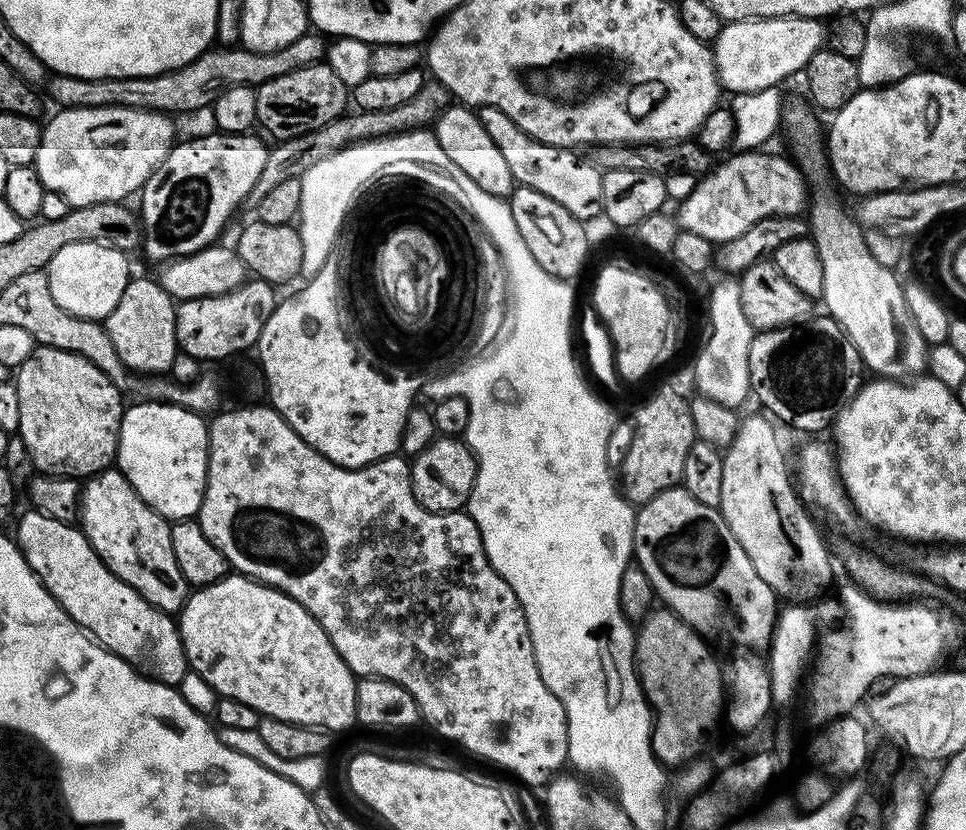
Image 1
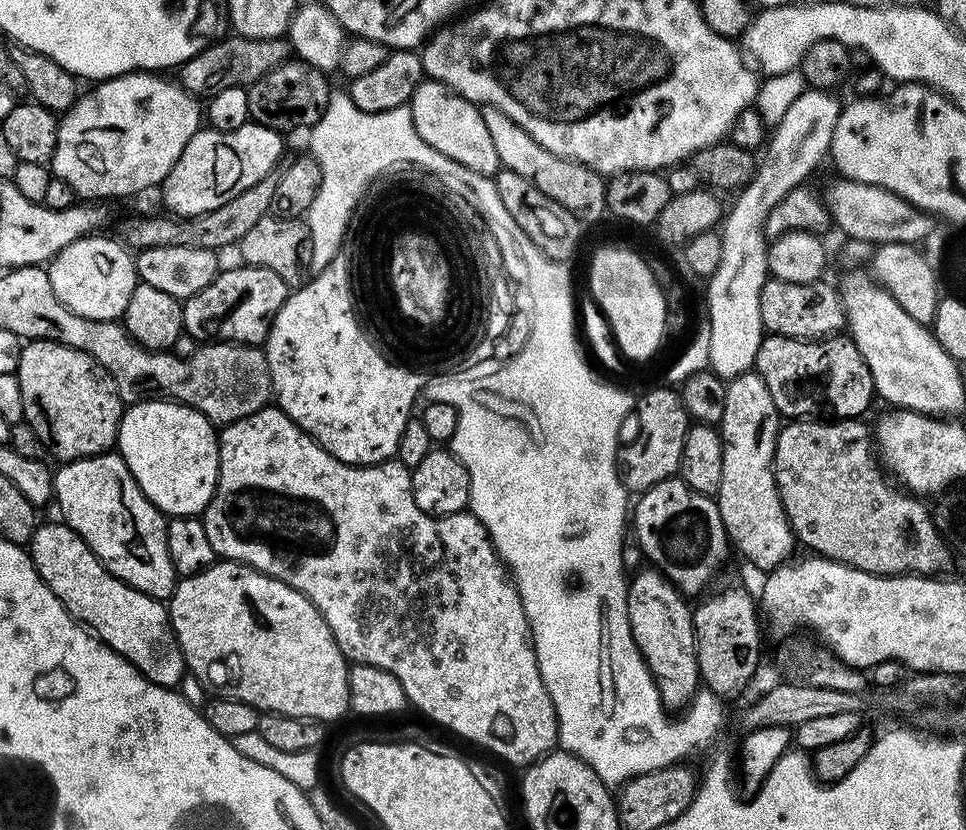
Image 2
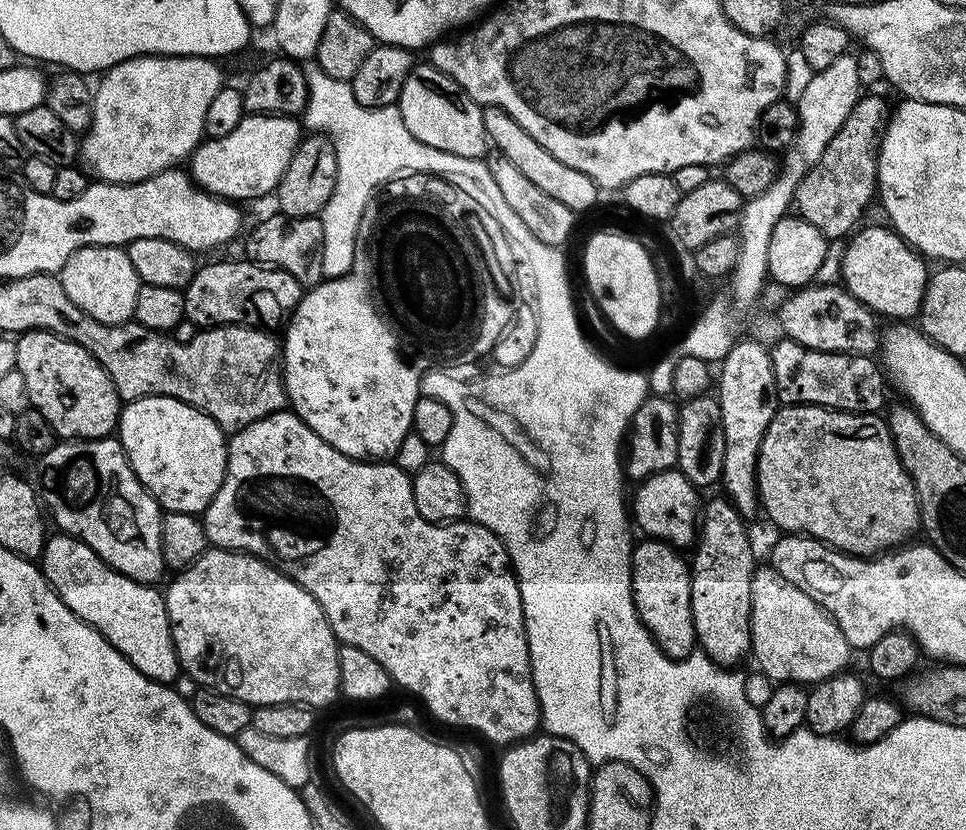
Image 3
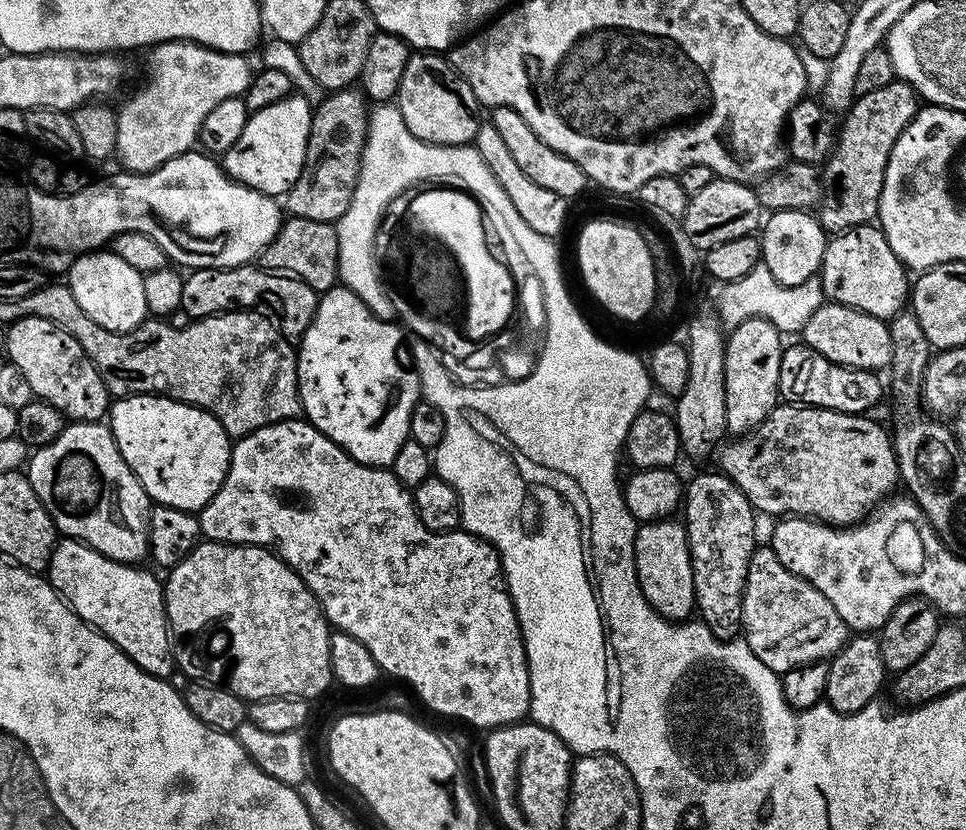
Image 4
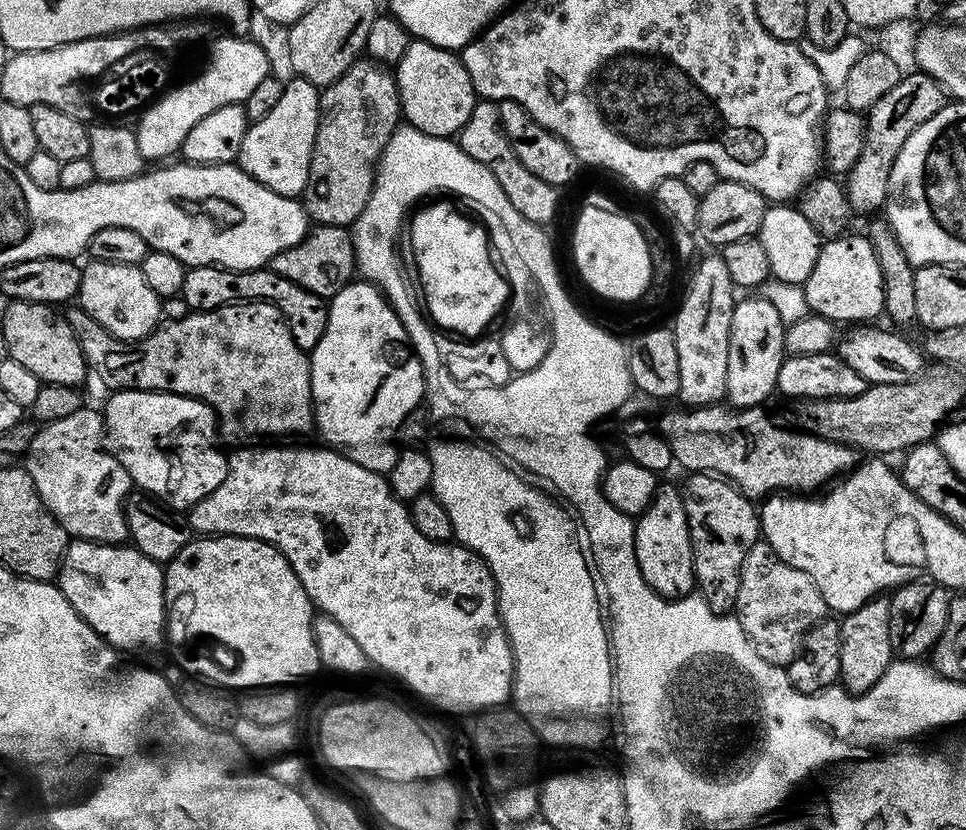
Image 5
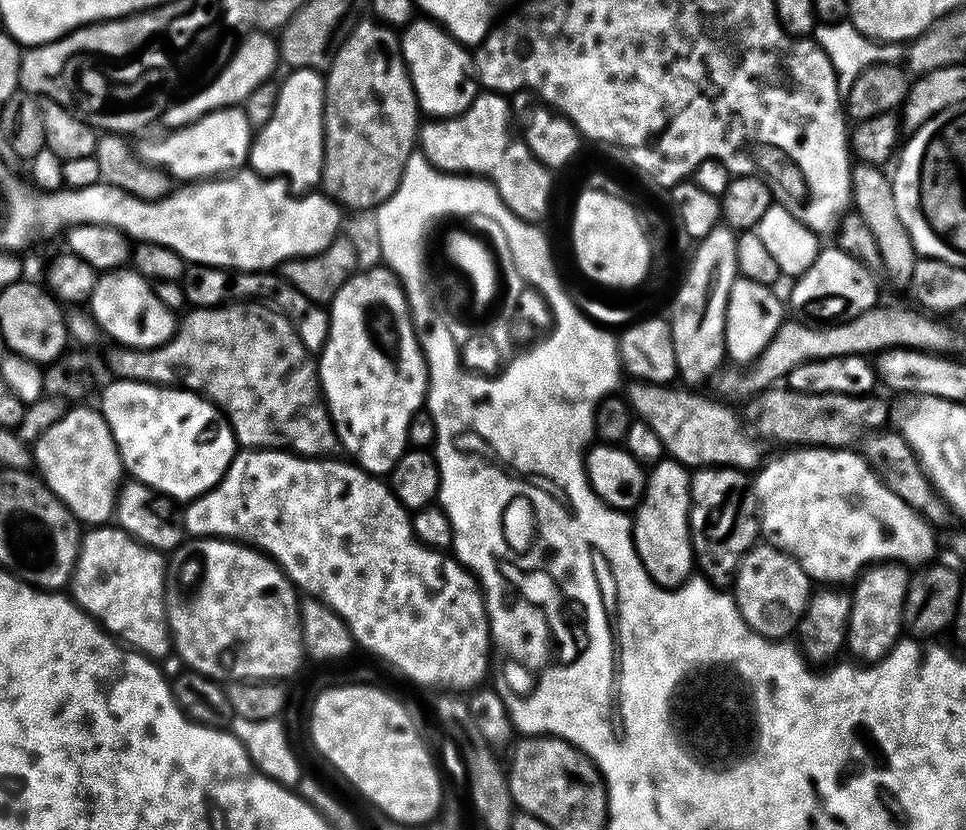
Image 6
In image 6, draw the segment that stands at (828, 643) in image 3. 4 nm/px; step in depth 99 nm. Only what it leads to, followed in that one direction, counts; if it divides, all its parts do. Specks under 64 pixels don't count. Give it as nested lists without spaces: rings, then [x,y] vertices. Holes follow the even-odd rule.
[[[760,542],[740,559],[740,568],[736,571],[734,581],[734,599],[745,622],[760,636],[766,637],[767,640],[788,638],[791,632],[793,635],[797,631],[806,606],[812,599],[813,591],[813,581],[809,580],[808,575],[802,570],[802,566],[798,566],[796,559],[789,556],[783,547],[771,548],[770,545]]]

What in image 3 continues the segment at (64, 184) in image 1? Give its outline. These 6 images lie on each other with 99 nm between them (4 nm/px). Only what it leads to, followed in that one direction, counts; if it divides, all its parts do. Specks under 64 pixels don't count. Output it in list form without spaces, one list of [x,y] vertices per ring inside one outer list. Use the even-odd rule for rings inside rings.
[[[135,56],[126,62],[116,64],[113,68],[107,69],[99,77],[100,85],[95,85],[92,97],[92,121],[88,124],[88,131],[83,133],[78,144],[78,156],[84,164],[93,172],[97,181],[106,184],[137,184],[154,174],[164,172],[168,168],[179,165],[179,160],[187,161],[195,152],[197,144],[201,143],[204,136],[204,123],[206,122],[206,110],[210,107],[210,101],[214,99],[214,94],[225,87],[226,80],[220,73],[220,68],[215,59],[206,56]]]

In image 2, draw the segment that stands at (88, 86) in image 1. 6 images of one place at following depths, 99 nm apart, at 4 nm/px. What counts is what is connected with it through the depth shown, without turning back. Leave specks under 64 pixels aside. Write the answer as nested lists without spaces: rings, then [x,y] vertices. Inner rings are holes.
[[[228,34],[219,40],[213,40],[197,56],[191,56],[185,64],[179,65],[178,83],[197,98],[213,96],[218,94],[218,90],[230,90],[230,86],[249,89],[254,82],[258,82],[258,78],[270,74],[270,70],[280,64],[287,64],[289,59],[290,45],[287,39],[263,40]]]

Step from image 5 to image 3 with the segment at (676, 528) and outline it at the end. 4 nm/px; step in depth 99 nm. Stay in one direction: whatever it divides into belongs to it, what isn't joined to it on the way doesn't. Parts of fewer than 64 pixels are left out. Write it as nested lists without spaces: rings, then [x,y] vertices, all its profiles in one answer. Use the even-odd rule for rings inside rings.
[[[644,538],[632,550],[632,597],[636,613],[646,630],[671,660],[685,660],[697,647],[694,618],[690,610],[690,564],[663,540]]]

